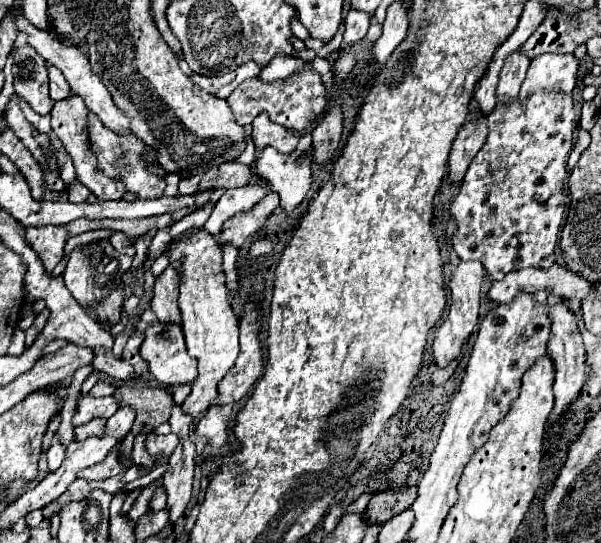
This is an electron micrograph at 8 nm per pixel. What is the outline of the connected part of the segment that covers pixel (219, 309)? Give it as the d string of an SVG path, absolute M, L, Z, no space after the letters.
M190 228L180 240L172 240L166 248L170 252L170 262L182 260L180 264L180 298L178 306L182 310L182 330L186 338L188 354L198 360L198 378L194 380L192 394L182 404L182 410L196 418L204 414L196 426L196 434L206 436L210 442L204 448L204 460L224 458L230 454L228 444L228 418L232 416L232 406L210 406L218 394L218 382L234 366L238 356L238 320L228 302L228 290L224 286L222 274L222 248L214 242L212 234L202 228Z

